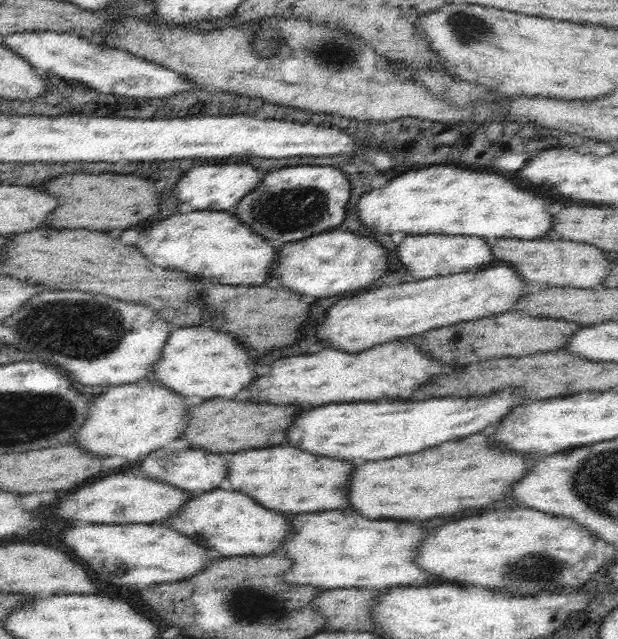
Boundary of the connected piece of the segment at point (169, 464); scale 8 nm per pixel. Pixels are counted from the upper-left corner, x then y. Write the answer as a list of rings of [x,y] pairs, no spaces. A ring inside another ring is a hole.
[[[156,449],[154,453],[150,453],[142,463],[140,463],[140,471],[144,475],[148,475],[150,479],[156,479],[156,481],[164,481],[168,486],[184,490],[190,499],[194,495],[200,495],[208,493],[209,490],[214,490],[216,487],[220,487],[220,483],[226,479],[226,461],[220,457],[220,455],[214,455],[214,453],[206,453],[206,451],[196,451],[196,449],[180,449],[178,453],[176,451],[170,451],[170,449]]]

